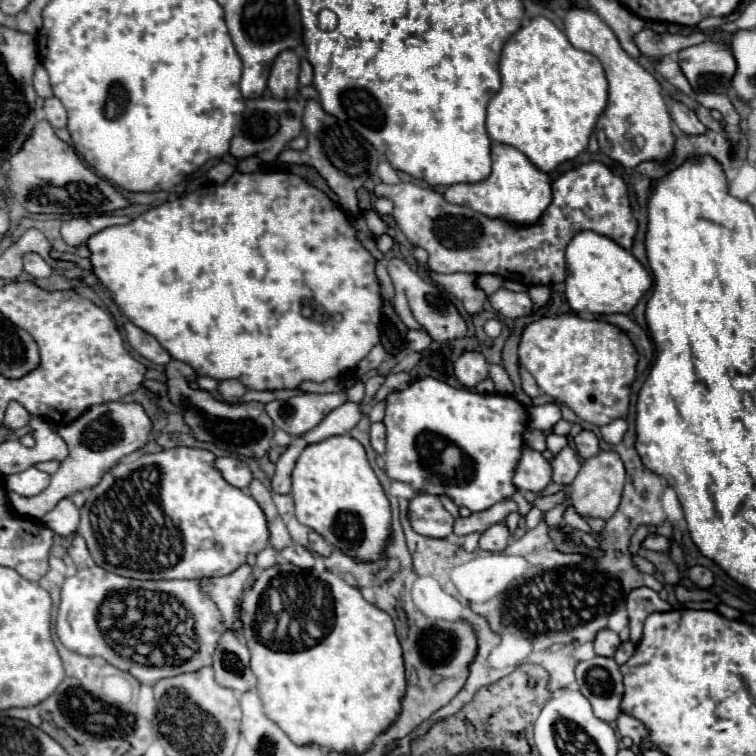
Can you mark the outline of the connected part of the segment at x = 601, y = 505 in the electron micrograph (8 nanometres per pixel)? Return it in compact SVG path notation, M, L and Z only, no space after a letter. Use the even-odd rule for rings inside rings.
M611 450L599 452L597 456L583 462L577 478L571 484L571 502L583 518L591 516L591 518L609 520L621 504L623 486L625 486L625 466L623 466L619 454L611 452Z

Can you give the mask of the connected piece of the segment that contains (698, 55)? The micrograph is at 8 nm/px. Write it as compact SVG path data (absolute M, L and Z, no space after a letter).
M705 40L677 54L677 62L695 92L725 94L735 62L725 40Z

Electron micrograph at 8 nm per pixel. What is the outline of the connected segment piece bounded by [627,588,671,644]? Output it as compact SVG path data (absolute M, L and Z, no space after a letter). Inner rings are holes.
M635 588L627 596L627 612L629 612L629 628L631 642L637 644L643 632L643 622L651 612L667 612L671 608L669 602L661 600L659 594L651 588Z

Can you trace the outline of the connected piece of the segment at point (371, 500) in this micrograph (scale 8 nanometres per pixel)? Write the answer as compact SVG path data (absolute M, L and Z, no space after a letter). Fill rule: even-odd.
M343 434L305 446L295 462L291 480L295 516L301 524L313 528L331 546L341 548L355 560L379 558L389 538L391 508L375 472L367 462L363 446L355 438Z

